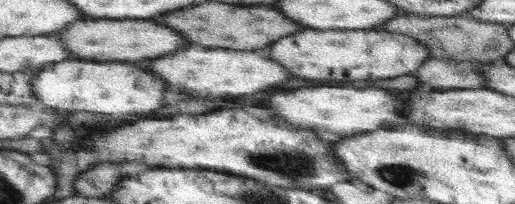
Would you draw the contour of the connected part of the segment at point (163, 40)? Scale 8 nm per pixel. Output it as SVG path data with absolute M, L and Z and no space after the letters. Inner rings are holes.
M91 19L77 25L69 25L67 29L57 33L67 44L67 48L74 53L74 59L102 60L103 62L131 62L141 63L144 60L159 59L173 55L185 47L191 46L191 41L169 25L159 25L147 19Z

